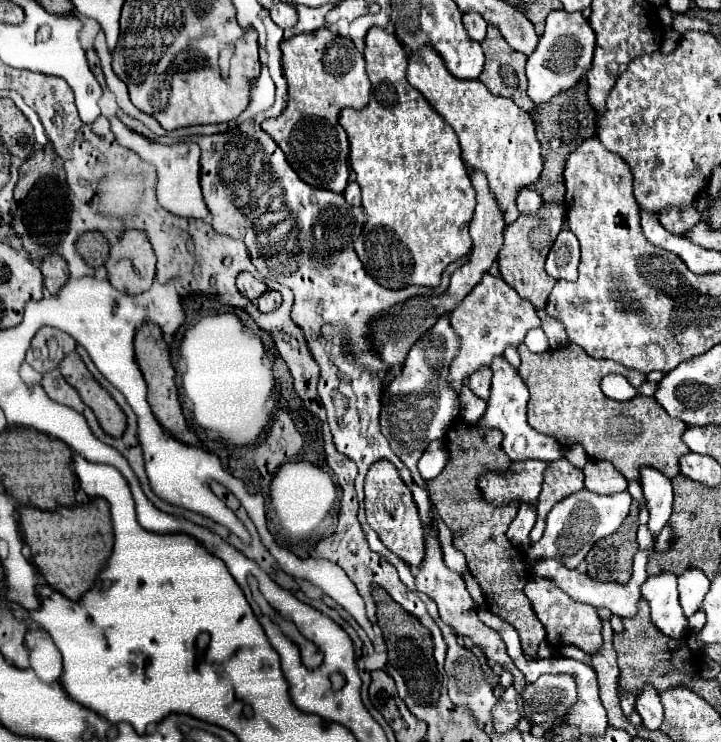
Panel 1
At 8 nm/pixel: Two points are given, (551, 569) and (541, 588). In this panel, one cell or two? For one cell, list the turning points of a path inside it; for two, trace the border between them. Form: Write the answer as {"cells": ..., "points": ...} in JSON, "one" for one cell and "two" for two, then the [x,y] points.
{"cells":"two","points":[[533,574],[545,577],[546,579],[552,579],[572,599],[597,608]]}

